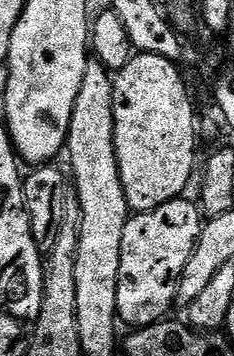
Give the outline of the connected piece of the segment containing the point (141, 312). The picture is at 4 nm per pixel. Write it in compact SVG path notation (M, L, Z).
M188 197L172 199L153 211L142 211L129 218L122 233L122 261L118 265L118 309L116 310L121 324L129 323L129 328L148 327L151 323L161 322L174 307L176 288L180 278L196 248L202 226L202 212L195 202Z

